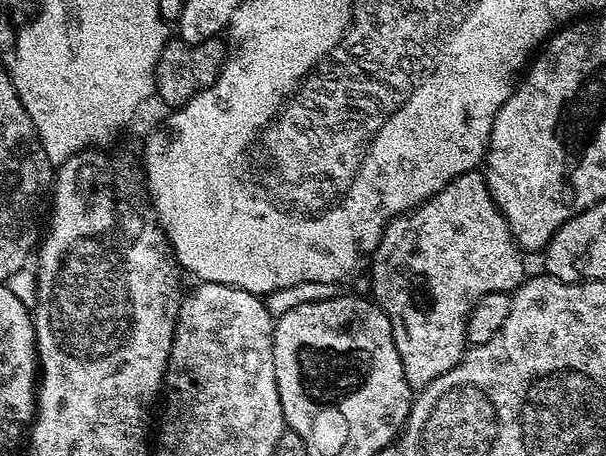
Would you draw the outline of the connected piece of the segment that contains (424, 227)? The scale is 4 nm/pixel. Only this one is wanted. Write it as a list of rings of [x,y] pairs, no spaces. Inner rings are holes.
[[[482,172],[462,173],[453,179],[437,195],[422,205],[415,206],[383,228],[379,246],[370,254],[371,293],[376,305],[383,310],[393,327],[393,339],[397,343],[397,355],[401,355],[401,367],[412,390],[424,389],[445,371],[457,367],[467,343],[467,320],[473,307],[490,293],[511,293],[525,280],[523,257],[515,236],[509,231],[509,223],[502,211],[495,206],[493,195]]]

